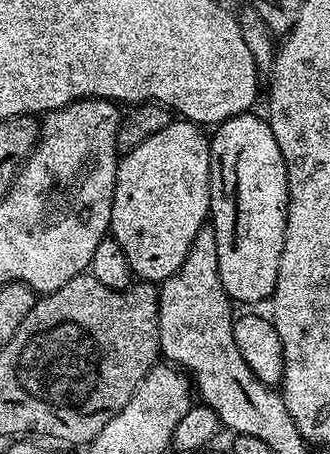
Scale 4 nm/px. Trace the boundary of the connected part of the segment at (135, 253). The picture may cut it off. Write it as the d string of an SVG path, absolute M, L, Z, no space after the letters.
M174 119L162 131L154 131L150 139L138 143L130 152L123 154L119 158L116 166L116 186L114 187L114 199L112 200L112 214L110 215L110 235L122 247L122 252L126 255L126 263L130 263L133 274L144 283L163 283L167 277L174 275L178 267L182 267L182 259L186 259L186 251L190 251L190 243L198 235L198 231L205 225L210 217L210 144L209 138L204 137L205 130L201 126L192 124L191 121Z

